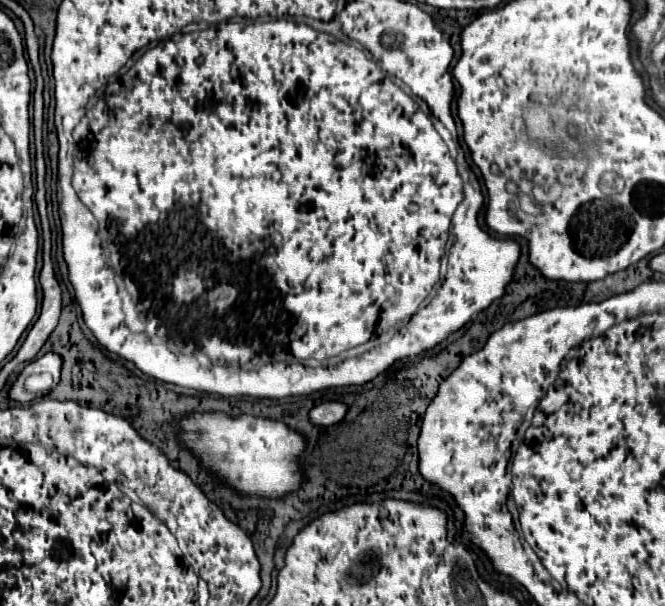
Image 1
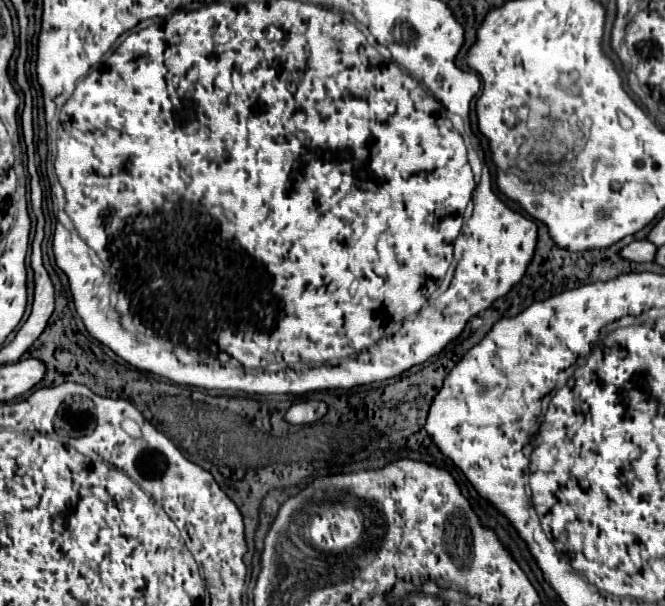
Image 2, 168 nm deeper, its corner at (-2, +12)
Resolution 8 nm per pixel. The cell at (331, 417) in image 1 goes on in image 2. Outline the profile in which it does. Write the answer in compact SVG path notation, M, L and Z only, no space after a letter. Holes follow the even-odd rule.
M308 400L308 402L298 402L288 408L284 414L284 420L288 424L310 424L320 420L326 414L326 404L318 400Z

